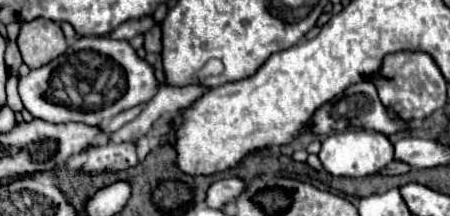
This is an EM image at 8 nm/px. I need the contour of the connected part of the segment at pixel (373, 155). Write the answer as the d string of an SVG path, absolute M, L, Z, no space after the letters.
M346 130L334 132L322 142L320 162L326 172L332 176L346 176L346 178L364 178L378 174L386 164L394 160L394 146L386 134L372 132L372 130Z

